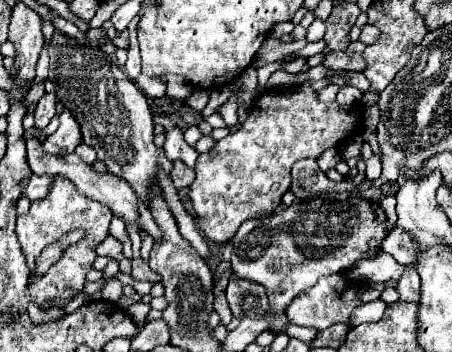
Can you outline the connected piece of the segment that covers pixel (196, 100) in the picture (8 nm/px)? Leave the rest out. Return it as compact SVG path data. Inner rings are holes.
M201 91L193 93L193 95L187 99L189 107L193 107L195 111L203 111L205 105L207 105L207 101L209 101L209 93L201 93Z

